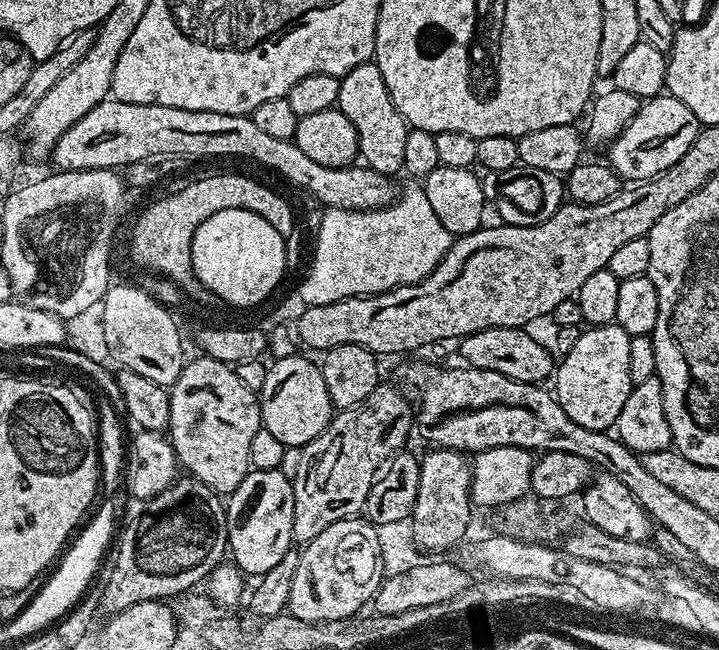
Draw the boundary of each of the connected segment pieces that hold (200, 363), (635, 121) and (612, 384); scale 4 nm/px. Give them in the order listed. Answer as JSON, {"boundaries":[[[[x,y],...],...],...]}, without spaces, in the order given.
{"boundaries":[[[[203,354],[185,363],[172,384],[170,422],[166,432],[176,452],[179,467],[191,479],[210,486],[217,496],[227,498],[250,471],[250,441],[261,428],[260,401],[257,393],[246,390],[235,367]]],[[[667,94],[654,96],[641,103],[637,114],[622,130],[622,134],[618,134],[607,145],[607,163],[625,181],[649,180],[662,174],[662,170],[674,166],[674,162],[678,162],[678,158],[690,150],[690,142],[694,142],[701,127],[700,121],[694,118],[694,114],[690,114],[688,107],[678,102],[678,98]]],[[[615,322],[588,326],[581,331],[574,350],[563,353],[554,372],[554,395],[566,414],[578,426],[599,432],[611,429],[632,389],[630,378],[630,342],[632,337]]]]}

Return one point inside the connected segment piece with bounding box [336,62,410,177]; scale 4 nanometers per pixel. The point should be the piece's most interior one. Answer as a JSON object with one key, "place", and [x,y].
{"place":[362,96]}

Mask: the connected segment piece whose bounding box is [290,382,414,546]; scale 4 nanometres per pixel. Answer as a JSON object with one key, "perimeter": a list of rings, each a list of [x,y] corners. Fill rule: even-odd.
{"perimeter":[[[388,382],[380,383],[377,388],[358,406],[341,408],[332,417],[332,421],[310,443],[299,449],[296,460],[296,473],[291,473],[292,489],[294,490],[294,530],[293,541],[297,545],[309,544],[326,526],[339,520],[350,520],[359,517],[364,511],[364,503],[370,494],[373,482],[380,475],[388,461],[405,447],[408,431],[414,428],[414,412],[409,401],[402,395],[399,387],[391,388]]]}

